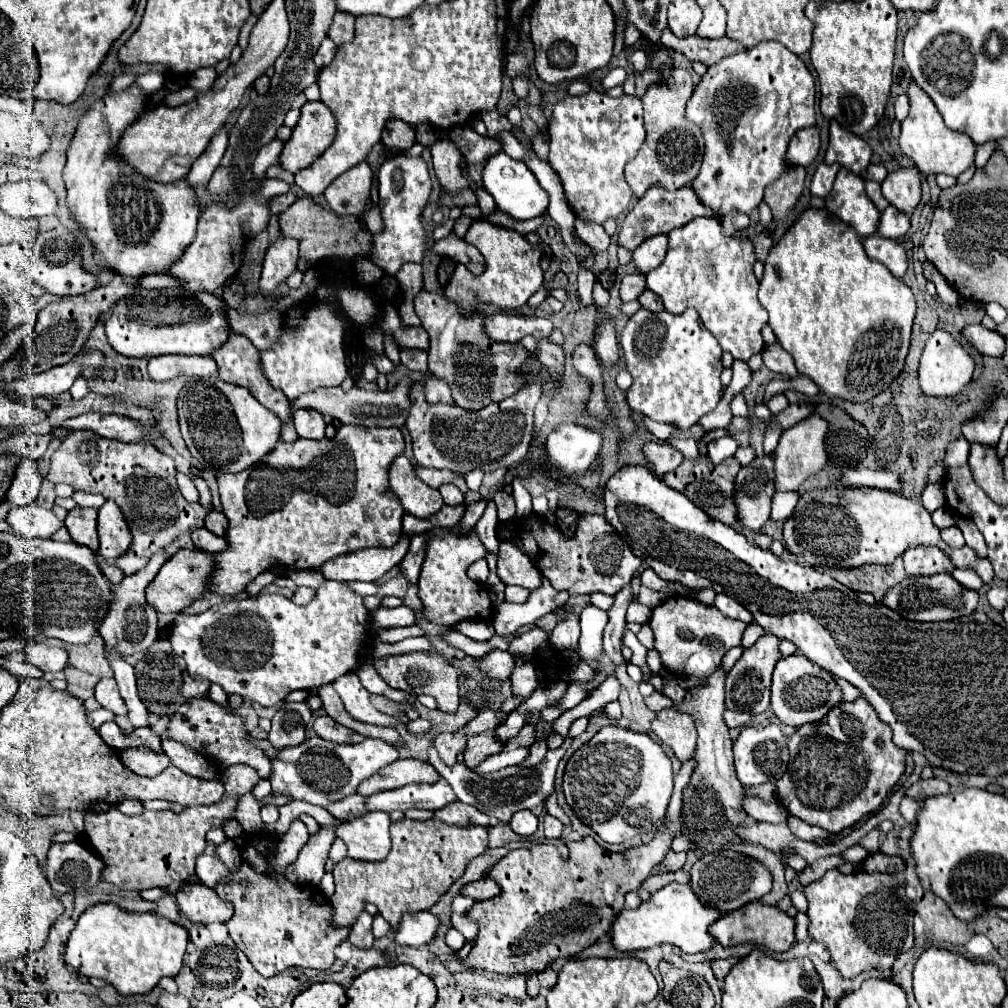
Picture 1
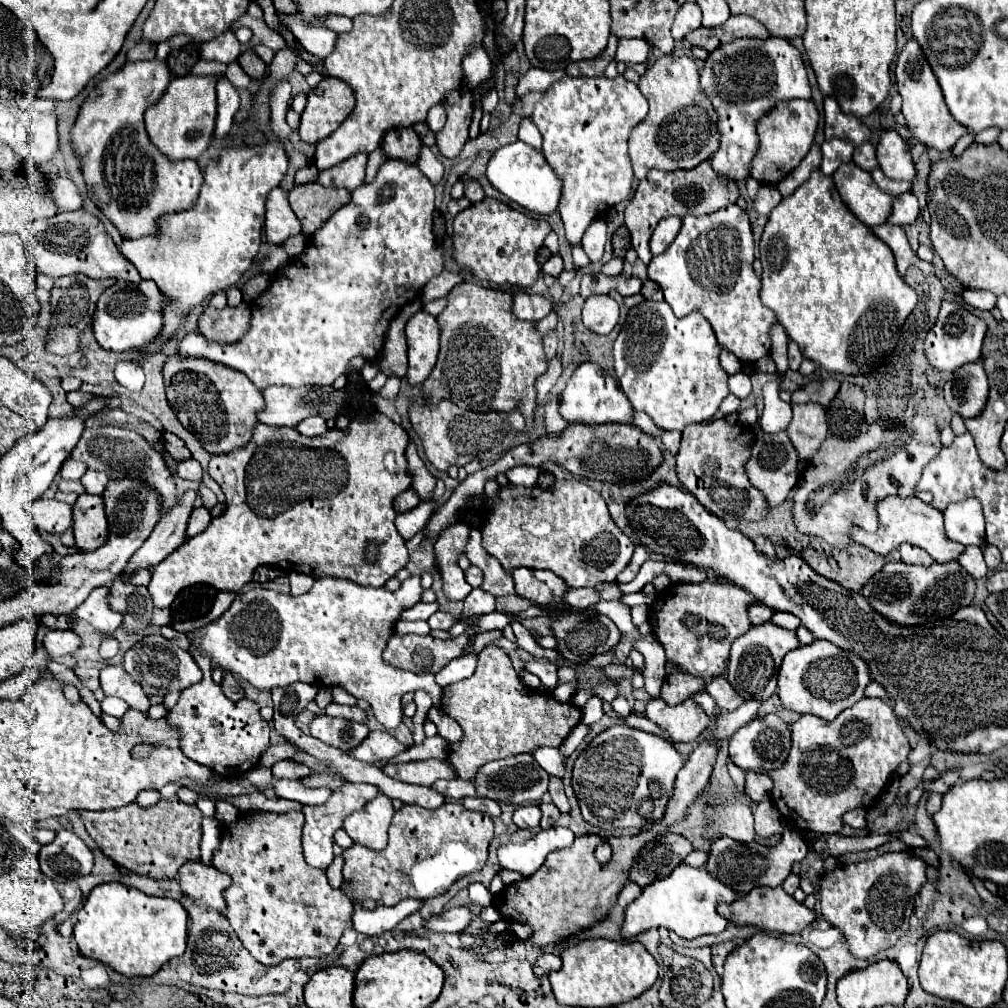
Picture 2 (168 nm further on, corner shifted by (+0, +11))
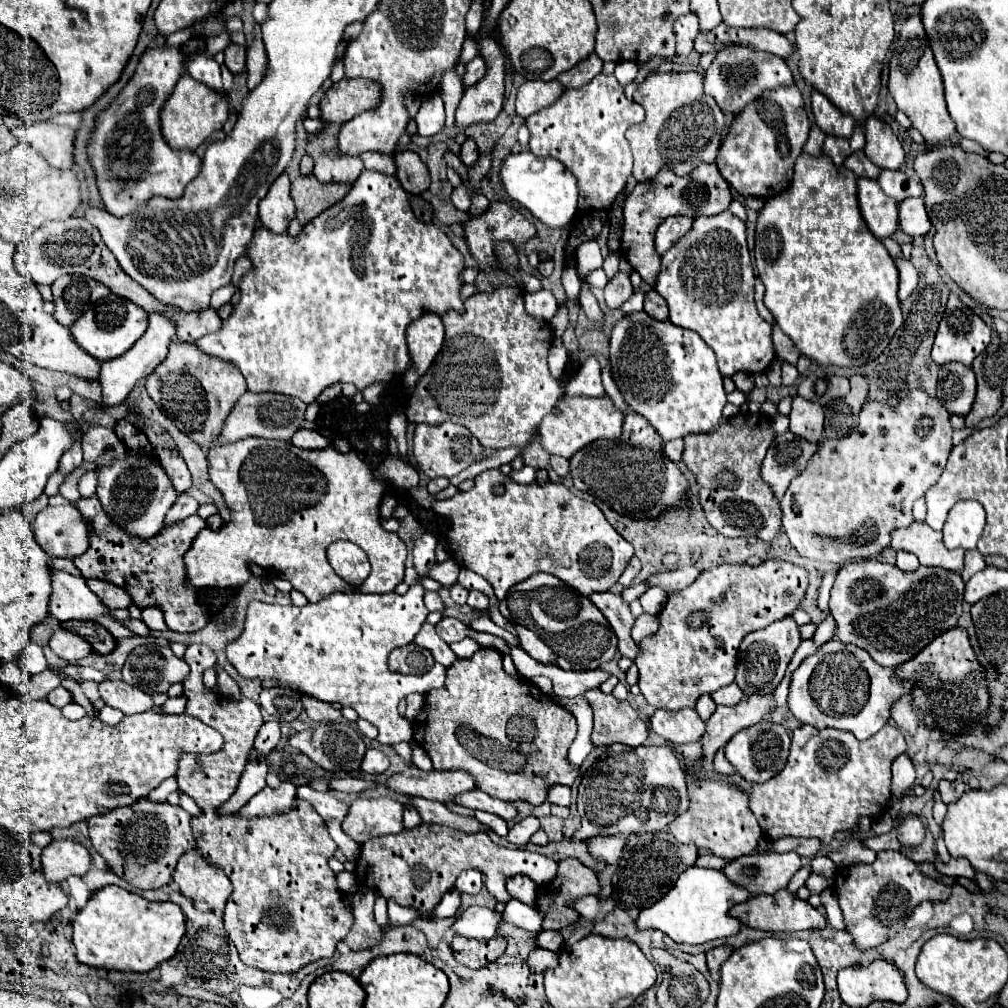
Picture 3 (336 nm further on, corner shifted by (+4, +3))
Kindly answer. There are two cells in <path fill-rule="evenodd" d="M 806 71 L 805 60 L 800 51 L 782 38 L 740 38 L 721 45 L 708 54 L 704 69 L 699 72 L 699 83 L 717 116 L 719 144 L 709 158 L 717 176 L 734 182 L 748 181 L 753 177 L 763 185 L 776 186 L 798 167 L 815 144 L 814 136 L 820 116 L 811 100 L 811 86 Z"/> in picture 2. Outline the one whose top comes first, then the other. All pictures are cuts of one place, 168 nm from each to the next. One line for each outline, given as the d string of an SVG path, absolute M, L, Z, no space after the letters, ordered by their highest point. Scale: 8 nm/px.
M740 38L708 54L704 69L699 72L699 83L717 116L719 144L709 158L717 176L734 182L751 178L753 159L759 148L758 122L767 118L778 104L811 100L806 71L800 51L782 38Z
M793 100L778 104L767 118L758 122L759 148L754 156L751 177L763 185L776 186L793 172L813 147L817 132L819 111L813 100Z

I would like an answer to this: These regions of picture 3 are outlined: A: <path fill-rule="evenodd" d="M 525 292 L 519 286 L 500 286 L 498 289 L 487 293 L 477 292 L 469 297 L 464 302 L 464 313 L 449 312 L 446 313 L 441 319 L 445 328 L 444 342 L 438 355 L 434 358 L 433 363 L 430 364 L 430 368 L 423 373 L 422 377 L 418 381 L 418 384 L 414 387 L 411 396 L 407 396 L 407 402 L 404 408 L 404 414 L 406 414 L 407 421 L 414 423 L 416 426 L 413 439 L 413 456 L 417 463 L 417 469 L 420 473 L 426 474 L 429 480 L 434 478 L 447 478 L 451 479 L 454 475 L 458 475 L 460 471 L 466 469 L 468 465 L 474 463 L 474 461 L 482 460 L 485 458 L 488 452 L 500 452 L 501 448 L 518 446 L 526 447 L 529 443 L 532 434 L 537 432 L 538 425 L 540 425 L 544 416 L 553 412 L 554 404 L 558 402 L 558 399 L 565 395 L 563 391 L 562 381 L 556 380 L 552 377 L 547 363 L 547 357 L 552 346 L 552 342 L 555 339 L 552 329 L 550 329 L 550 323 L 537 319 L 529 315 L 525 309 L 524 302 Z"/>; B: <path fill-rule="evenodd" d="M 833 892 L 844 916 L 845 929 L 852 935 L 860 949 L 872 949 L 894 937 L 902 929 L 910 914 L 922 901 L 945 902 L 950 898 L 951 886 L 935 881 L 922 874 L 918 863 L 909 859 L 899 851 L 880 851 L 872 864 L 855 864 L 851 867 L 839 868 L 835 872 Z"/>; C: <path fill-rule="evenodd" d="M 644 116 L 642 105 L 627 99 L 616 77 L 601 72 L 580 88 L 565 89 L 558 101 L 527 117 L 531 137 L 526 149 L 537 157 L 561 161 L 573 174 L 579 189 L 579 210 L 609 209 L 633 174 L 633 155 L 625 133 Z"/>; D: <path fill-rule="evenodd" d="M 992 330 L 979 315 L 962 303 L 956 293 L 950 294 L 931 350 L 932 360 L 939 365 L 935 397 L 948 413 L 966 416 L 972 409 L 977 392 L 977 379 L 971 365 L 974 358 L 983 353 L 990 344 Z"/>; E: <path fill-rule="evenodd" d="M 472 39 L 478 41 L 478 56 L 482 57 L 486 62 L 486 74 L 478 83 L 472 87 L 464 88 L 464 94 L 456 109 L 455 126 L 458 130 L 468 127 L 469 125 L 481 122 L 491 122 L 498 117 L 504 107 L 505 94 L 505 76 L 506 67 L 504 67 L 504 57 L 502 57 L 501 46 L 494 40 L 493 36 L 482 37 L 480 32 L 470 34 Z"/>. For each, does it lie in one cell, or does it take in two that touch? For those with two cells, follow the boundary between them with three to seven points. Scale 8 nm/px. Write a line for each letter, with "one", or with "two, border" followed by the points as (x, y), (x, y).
A: two, border (416, 426), (421, 423), (436, 425), (446, 421), (460, 424), (469, 430), (486, 451)
B: one
C: one
D: two, border (939, 365), (949, 360), (958, 360), (970, 366)
E: one

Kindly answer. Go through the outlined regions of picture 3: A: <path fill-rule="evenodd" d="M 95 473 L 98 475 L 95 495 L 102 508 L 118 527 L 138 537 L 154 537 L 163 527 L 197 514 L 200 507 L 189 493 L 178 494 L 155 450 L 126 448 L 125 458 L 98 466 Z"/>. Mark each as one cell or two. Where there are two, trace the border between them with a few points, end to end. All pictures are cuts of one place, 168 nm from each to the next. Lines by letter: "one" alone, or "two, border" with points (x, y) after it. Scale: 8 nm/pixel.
A: two, border (179, 494), (165, 515), (165, 525)

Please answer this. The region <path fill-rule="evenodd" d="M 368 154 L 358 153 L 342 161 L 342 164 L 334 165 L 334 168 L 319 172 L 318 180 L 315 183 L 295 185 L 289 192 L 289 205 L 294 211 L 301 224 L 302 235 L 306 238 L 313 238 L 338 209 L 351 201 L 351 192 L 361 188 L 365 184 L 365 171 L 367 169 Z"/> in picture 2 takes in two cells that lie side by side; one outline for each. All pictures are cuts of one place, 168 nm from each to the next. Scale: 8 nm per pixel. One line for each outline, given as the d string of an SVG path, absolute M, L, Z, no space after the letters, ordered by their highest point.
M358 153L334 165L334 168L319 172L317 183L329 189L347 189L351 192L365 184L368 154Z
M319 183L295 185L289 192L289 205L301 224L302 235L313 238L338 209L351 201L351 191L329 189Z

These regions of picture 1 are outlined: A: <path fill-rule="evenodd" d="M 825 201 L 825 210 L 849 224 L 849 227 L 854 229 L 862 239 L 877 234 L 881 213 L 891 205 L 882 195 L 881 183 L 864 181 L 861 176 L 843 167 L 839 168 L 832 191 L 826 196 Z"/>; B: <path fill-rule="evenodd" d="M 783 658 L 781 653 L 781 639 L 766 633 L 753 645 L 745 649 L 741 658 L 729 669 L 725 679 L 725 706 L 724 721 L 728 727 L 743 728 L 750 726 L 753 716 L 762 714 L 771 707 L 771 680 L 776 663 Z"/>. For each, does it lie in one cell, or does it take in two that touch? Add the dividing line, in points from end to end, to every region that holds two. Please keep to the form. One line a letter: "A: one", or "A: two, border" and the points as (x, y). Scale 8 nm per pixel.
A: two, border (865, 181), (864, 189), (868, 198), (881, 212)
B: two, border (727, 709), (748, 712), (752, 716)

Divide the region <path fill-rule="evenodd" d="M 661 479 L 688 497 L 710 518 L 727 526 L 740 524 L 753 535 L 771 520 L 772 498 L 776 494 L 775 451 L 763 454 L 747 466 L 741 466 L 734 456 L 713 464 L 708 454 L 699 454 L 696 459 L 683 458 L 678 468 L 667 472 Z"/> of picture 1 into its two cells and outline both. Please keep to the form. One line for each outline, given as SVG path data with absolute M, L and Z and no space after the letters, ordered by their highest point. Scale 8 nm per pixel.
M775 451L763 454L747 466L741 466L735 478L734 499L739 513L739 524L751 531L759 532L771 520L772 498L775 488Z
M699 454L696 459L683 458L678 468L667 472L661 479L670 488L688 497L710 518L727 526L736 527L739 525L739 513L734 499L735 478L740 468L740 461L734 456L725 458L720 464L713 464L708 454Z

